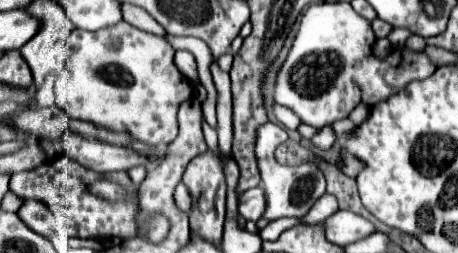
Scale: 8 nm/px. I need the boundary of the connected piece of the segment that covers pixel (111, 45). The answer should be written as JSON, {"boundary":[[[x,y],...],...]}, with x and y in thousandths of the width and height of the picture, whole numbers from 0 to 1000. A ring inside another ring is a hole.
{"boundary":[[[279,87],[192,126],[162,119],[170,292],[135,277],[122,300],[122,411],[157,466],[201,474],[253,522],[279,522],[319,569],[371,569],[389,530],[384,443],[424,340],[380,261],[380,190],[349,142],[310,126]],[[183,277],[183,324],[175,300]]]}

